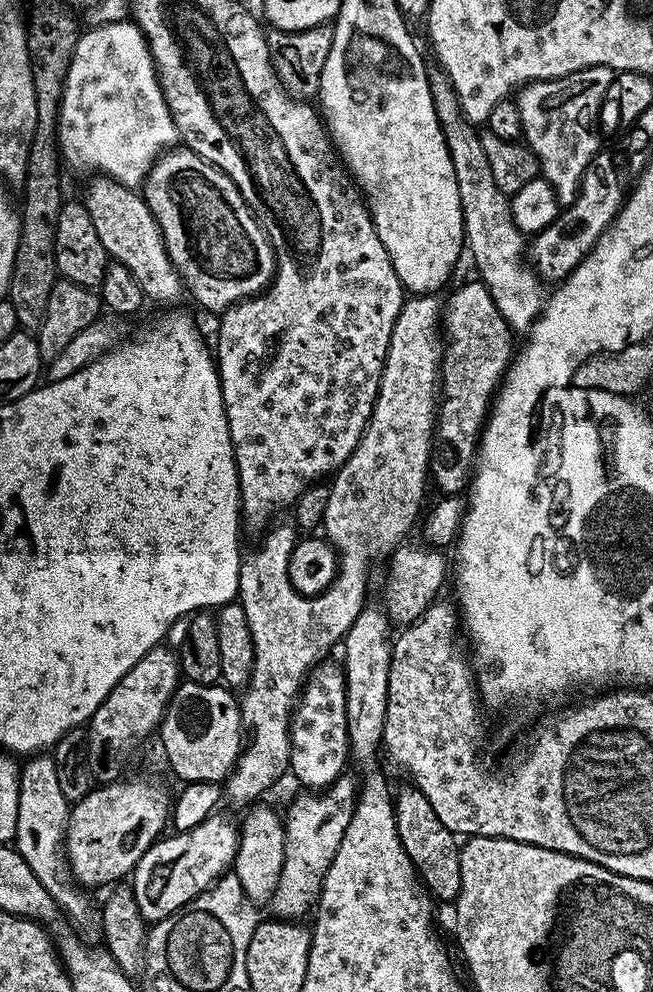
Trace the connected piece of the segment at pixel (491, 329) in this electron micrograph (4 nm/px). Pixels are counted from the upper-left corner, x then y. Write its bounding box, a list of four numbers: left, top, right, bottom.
[430,278,514,494]

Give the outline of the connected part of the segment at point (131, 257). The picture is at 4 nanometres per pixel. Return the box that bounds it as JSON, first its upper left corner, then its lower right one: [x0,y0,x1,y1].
[82,176,184,304]

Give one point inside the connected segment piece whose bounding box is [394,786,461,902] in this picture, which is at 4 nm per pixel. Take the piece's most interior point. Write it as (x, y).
(432, 849)

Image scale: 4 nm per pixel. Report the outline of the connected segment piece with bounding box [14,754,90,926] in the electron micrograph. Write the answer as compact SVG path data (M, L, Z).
M36 754L27 760L29 761L26 764L23 763L19 769L19 798L14 848L23 856L26 864L30 866L30 870L34 872L34 876L40 880L40 884L52 896L63 913L79 926L90 918L90 902L86 896L88 894L76 885L72 870L63 854L64 835L67 832L71 807L68 800L63 797L62 790L59 789L55 759L48 754Z

